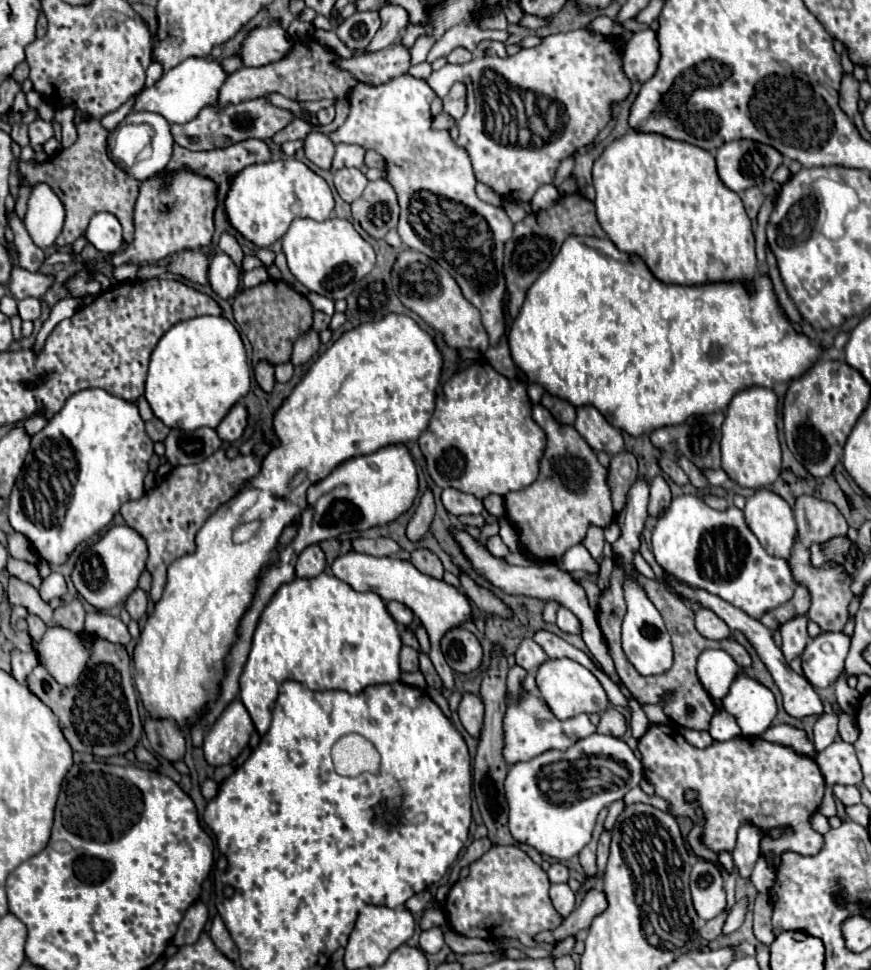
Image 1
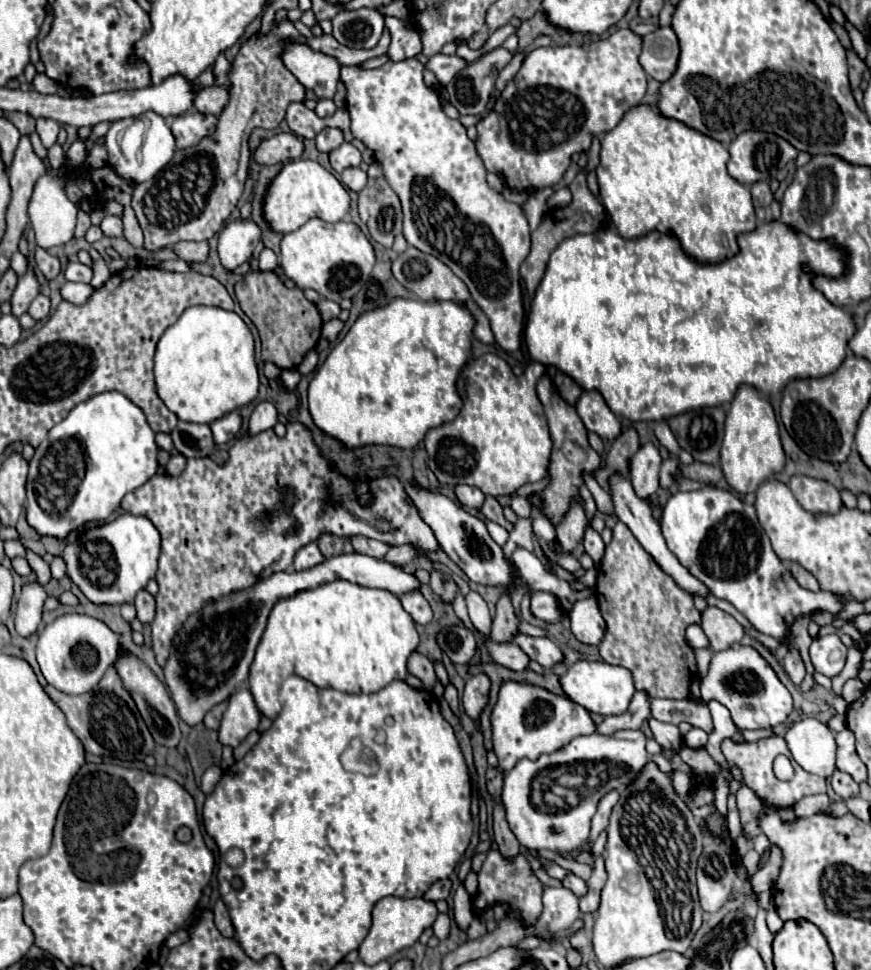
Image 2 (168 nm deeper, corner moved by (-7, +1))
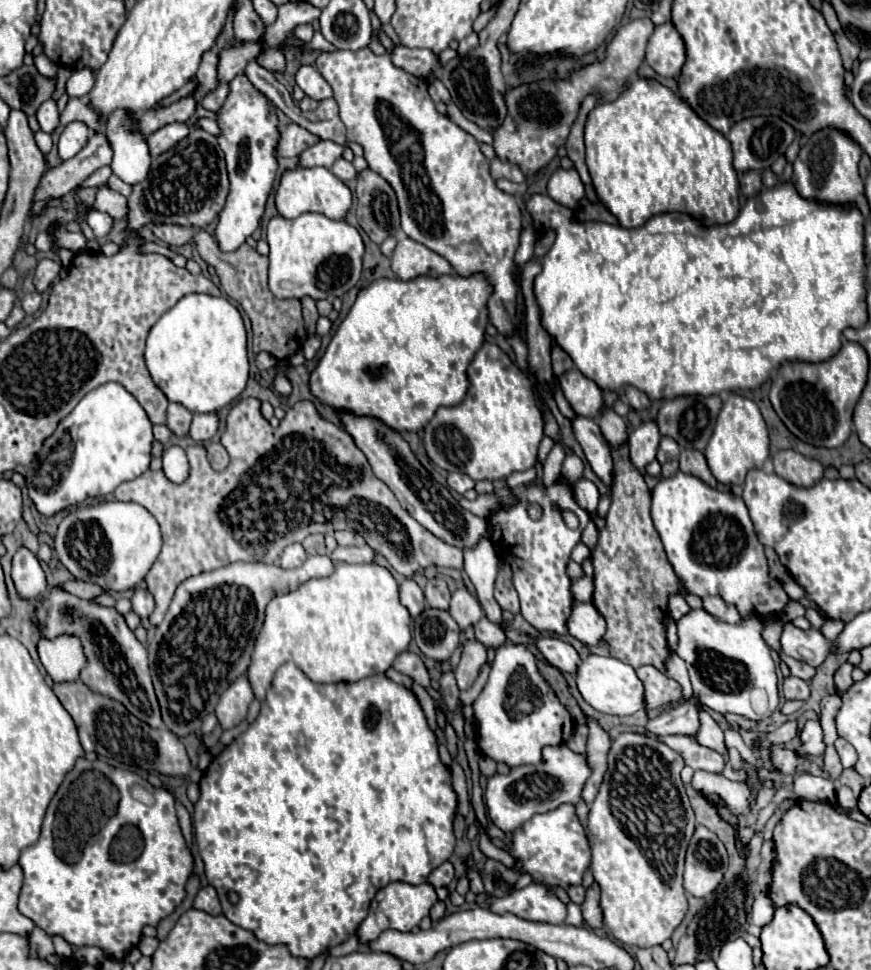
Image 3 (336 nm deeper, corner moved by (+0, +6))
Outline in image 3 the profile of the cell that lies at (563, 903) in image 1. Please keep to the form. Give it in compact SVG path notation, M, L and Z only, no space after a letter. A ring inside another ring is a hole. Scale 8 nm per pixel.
M530 884L526 888L514 890L506 898L492 900L492 908L496 914L514 914L524 920L562 924L566 920L566 906L556 896L546 896L546 890L538 884Z

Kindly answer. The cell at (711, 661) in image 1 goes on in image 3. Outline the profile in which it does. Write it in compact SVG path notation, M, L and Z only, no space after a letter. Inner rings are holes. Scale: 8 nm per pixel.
M676 592L674 596L670 596L670 600L668 600L668 614L674 620L680 620L680 616L684 616L688 612L690 612L690 606L686 604L686 598L680 592Z

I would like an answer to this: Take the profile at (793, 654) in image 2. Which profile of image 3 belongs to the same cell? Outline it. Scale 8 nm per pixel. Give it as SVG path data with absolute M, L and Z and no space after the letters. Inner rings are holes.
M790 676L790 678L784 680L782 692L784 692L786 700L808 700L808 696L810 696L808 682L804 682L800 678L794 678L794 676Z

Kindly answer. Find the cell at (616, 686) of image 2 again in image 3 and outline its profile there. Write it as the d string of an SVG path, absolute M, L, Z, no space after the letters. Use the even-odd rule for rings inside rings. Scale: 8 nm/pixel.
M588 656L578 668L576 684L578 684L578 690L584 696L584 700L598 712L614 714L614 716L632 716L646 708L644 684L636 676L636 670L630 664L624 664L612 656L608 656L608 658Z

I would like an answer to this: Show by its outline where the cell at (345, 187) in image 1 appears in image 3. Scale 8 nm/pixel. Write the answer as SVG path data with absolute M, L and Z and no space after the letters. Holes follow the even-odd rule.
M338 158L338 160L332 164L332 174L336 174L342 182L348 182L348 180L356 178L356 170L354 170L352 162L346 162L344 158Z

